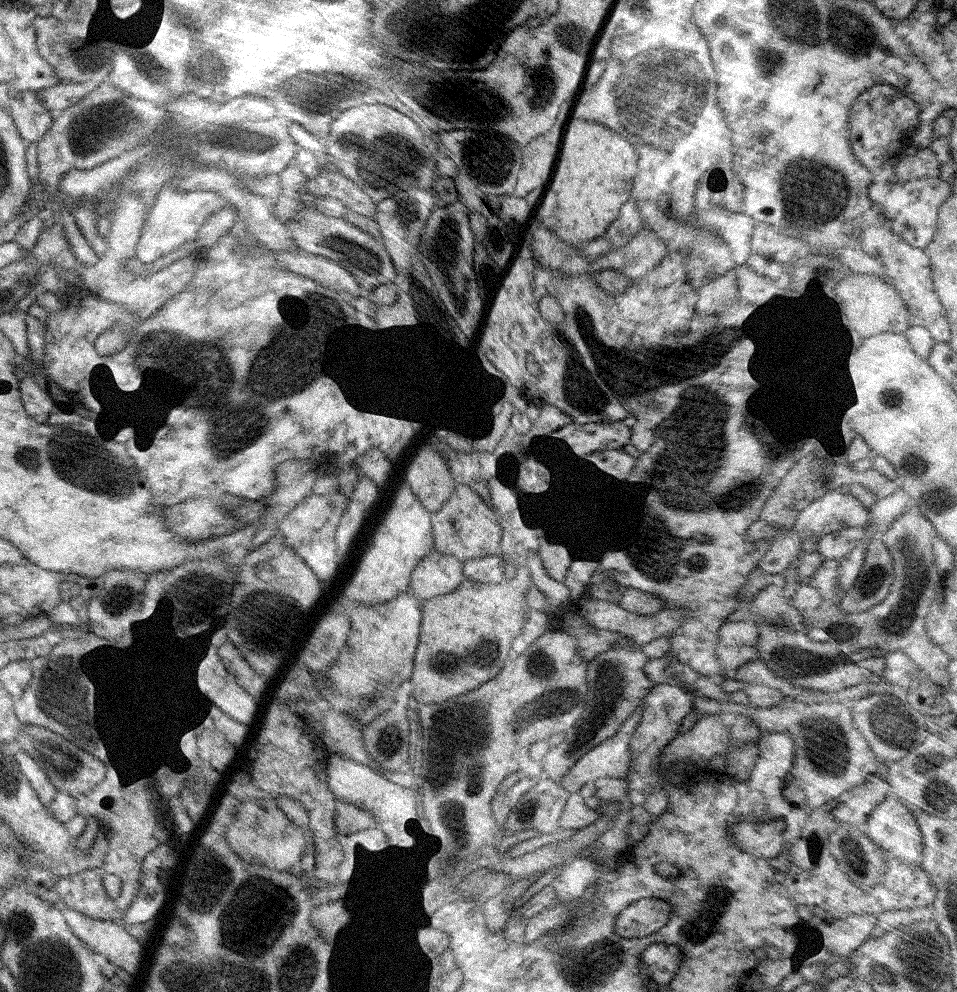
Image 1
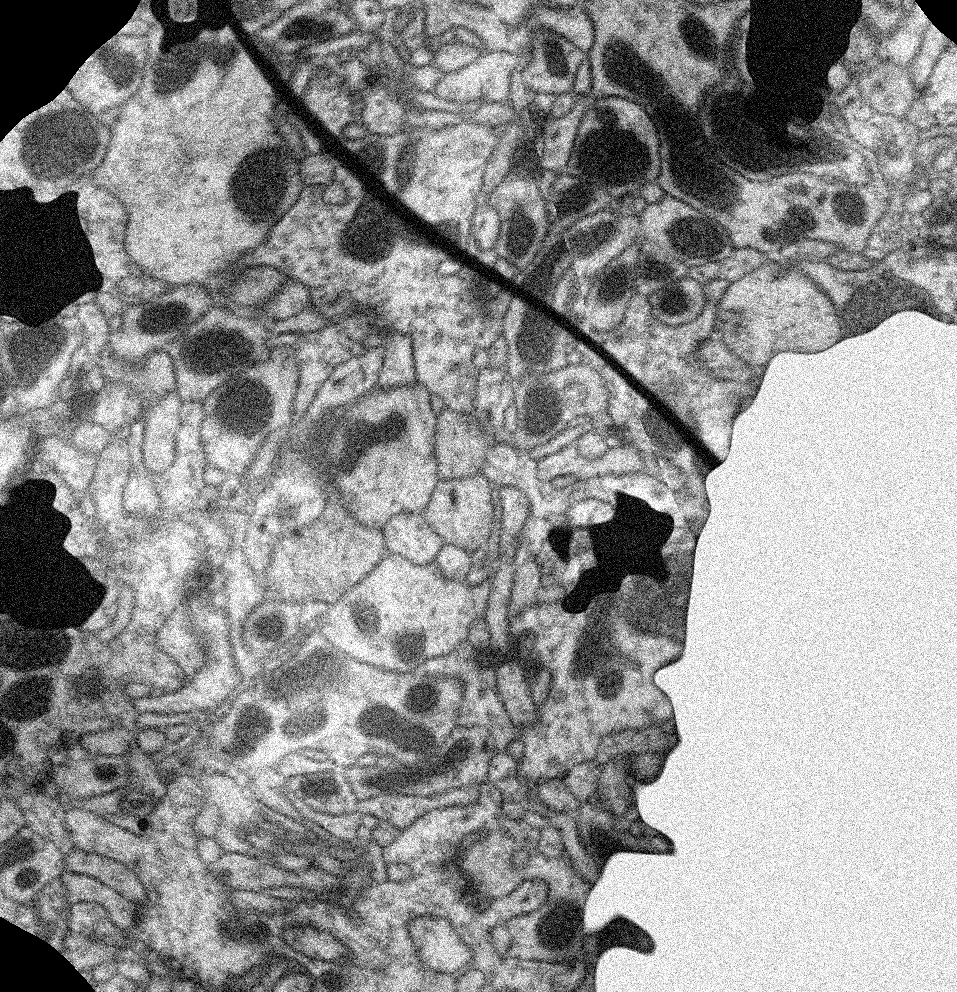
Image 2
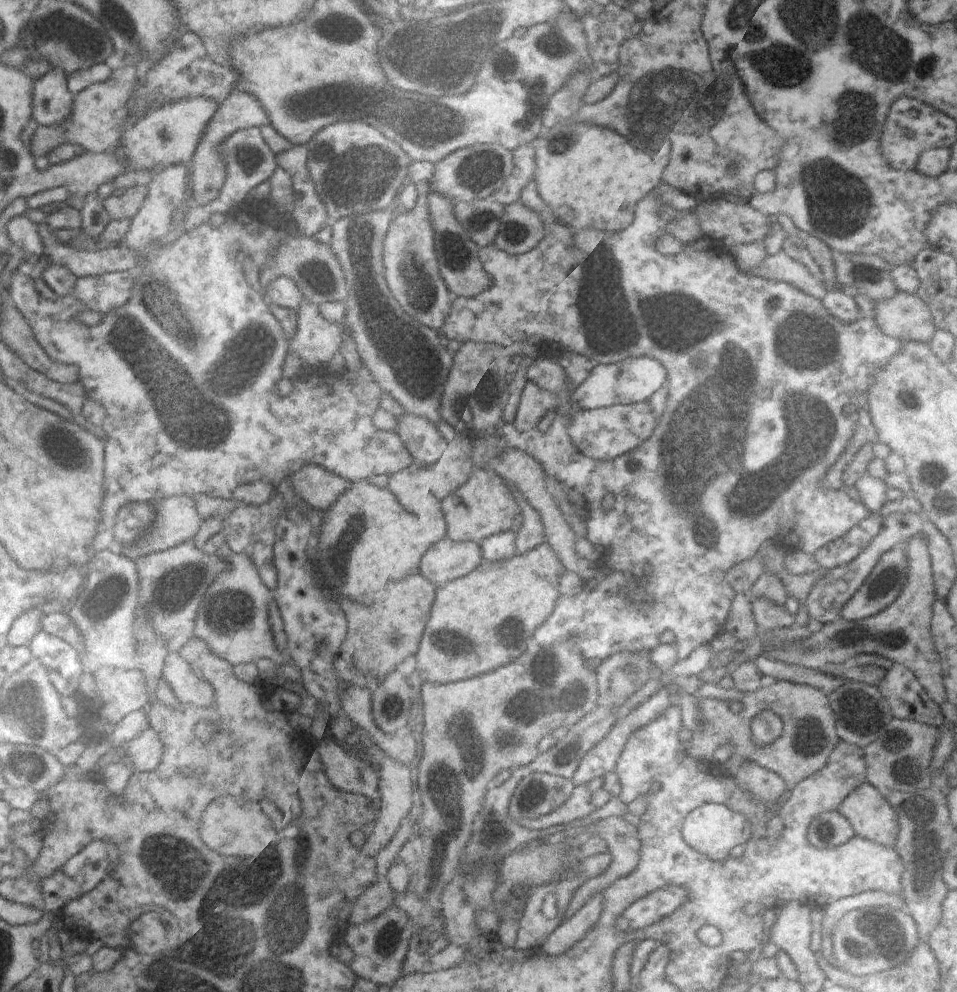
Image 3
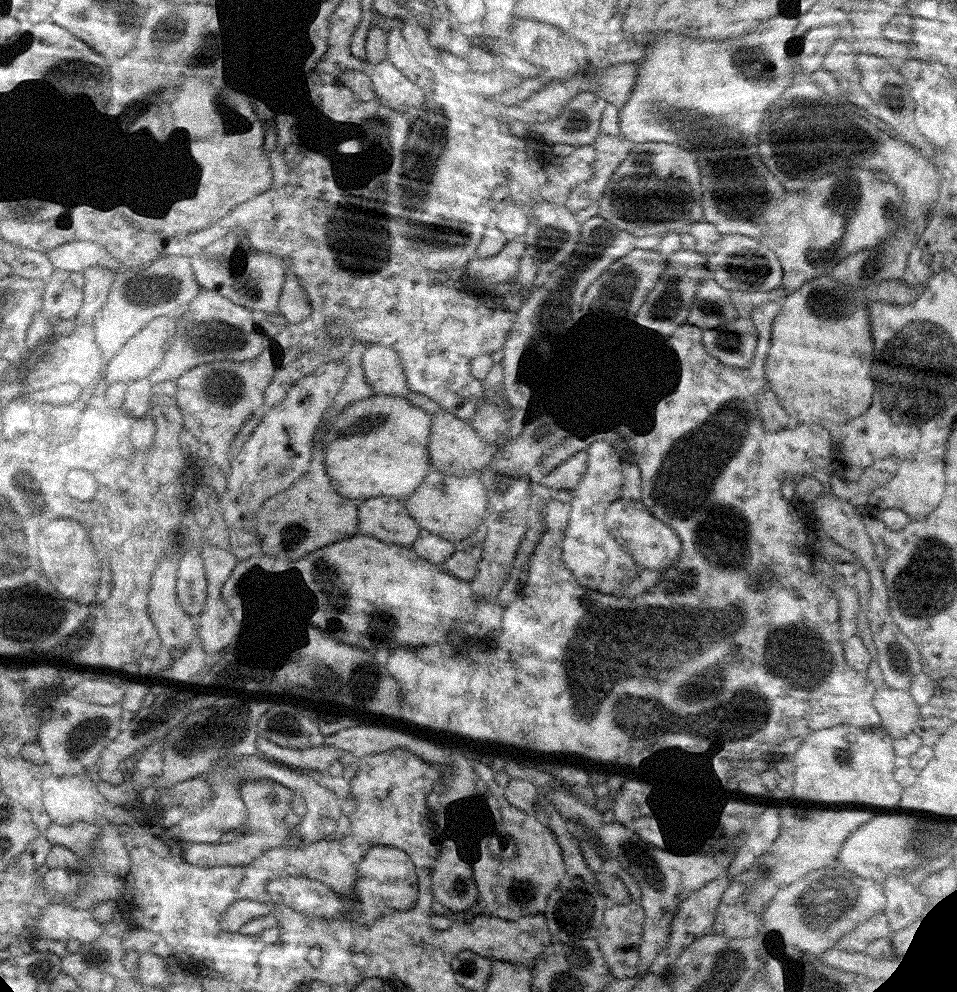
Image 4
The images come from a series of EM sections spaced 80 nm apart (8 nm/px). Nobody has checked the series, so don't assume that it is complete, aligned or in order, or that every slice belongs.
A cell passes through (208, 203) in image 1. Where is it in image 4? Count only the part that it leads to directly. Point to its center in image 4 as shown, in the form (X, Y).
(393, 196)

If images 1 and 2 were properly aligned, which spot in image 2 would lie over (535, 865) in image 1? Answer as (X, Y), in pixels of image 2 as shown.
(274, 825)

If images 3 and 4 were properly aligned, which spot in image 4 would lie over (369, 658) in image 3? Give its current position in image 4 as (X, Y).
(258, 533)

